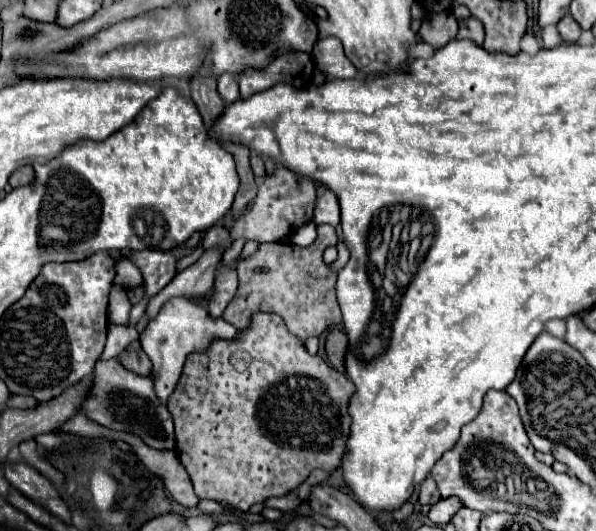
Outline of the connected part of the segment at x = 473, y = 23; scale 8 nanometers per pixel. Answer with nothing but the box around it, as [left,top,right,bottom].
[457,17,485,43]

